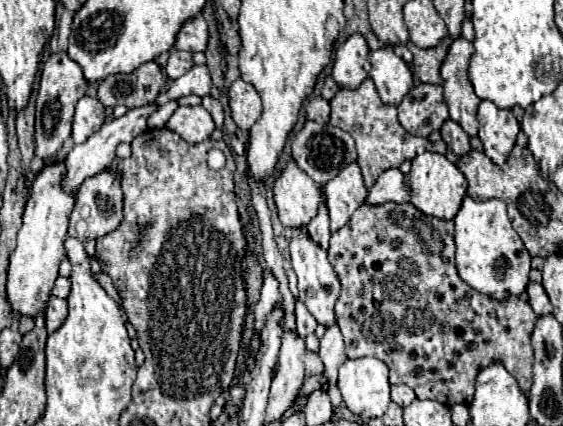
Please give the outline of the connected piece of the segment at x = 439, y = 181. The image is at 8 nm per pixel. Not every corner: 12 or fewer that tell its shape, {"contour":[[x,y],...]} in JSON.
{"contour":[[447,156],[411,162],[411,204],[453,220],[467,178]]}

